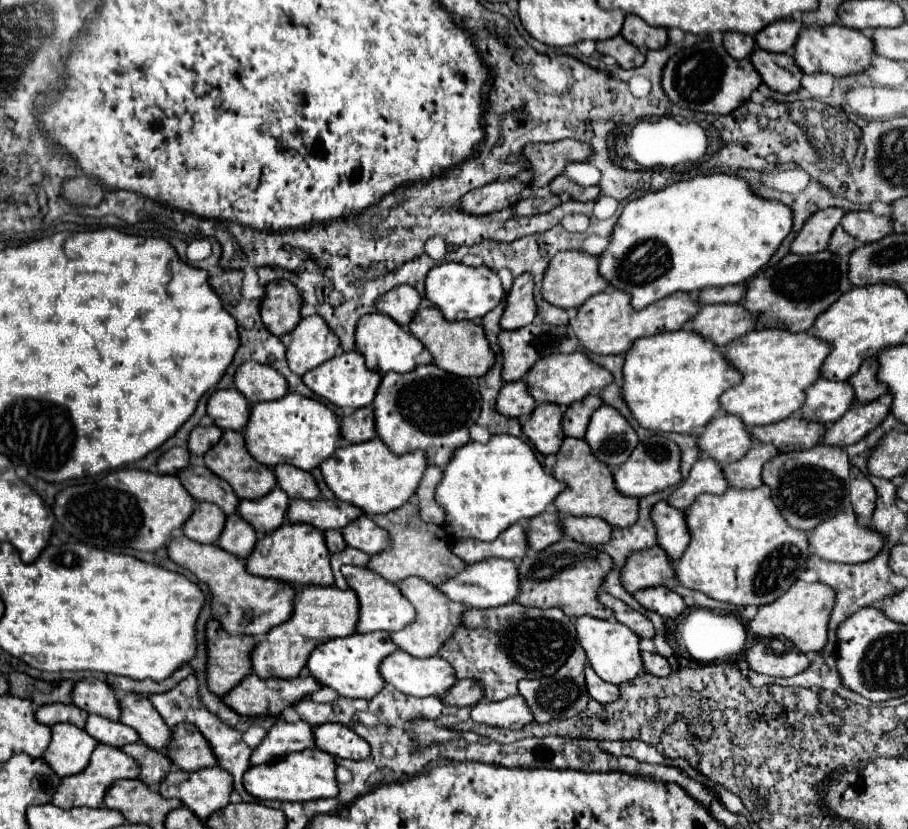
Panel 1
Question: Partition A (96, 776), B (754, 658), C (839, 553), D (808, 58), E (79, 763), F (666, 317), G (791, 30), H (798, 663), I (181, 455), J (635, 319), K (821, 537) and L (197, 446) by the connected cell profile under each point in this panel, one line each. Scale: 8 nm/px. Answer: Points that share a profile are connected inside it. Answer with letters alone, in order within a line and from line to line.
A
B H
C K
D
E
F J
G
I
L

